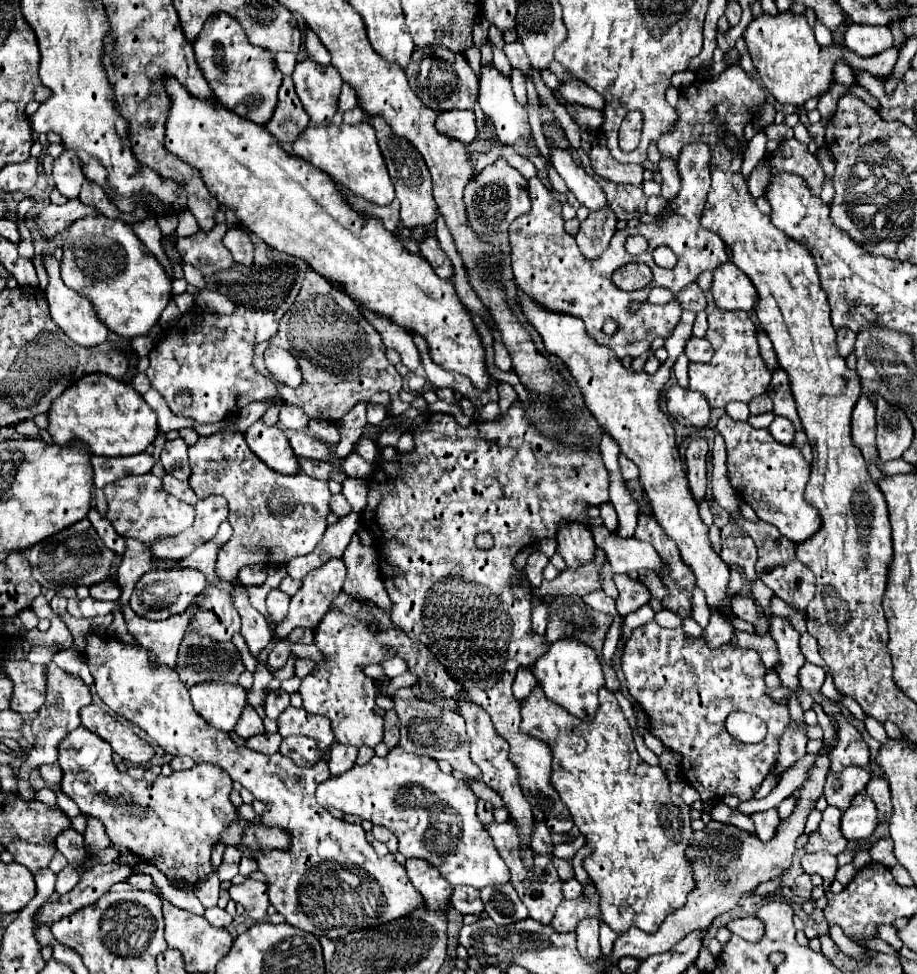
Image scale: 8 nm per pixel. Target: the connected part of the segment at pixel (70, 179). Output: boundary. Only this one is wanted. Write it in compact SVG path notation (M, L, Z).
M62 152L62 156L54 162L52 176L62 196L66 196L68 200L78 198L84 182L84 174L82 170L78 170L78 158L74 158L74 154Z

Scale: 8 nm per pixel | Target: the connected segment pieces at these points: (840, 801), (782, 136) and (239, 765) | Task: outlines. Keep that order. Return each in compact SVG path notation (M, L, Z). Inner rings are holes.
M856 766L846 768L838 774L828 774L826 786L824 786L824 798L828 800L828 804L846 812L852 798L866 788L870 778L872 778L872 774L868 770L856 768Z
M772 124L772 126L768 126L764 132L768 134L768 138L770 138L770 140L776 140L776 142L790 140L790 138L794 136L792 128L790 128L790 126L786 126L786 124L780 124L780 126L778 126L778 124Z
M88 632L86 640L86 662L96 692L108 708L142 728L164 752L190 756L196 764L212 762L220 766L234 782L250 790L254 798L268 804L260 820L262 824L278 826L292 834L288 852L254 852L260 872L268 876L270 904L288 924L316 936L340 938L404 918L424 906L422 894L414 890L404 866L396 862L394 854L380 858L372 844L366 842L360 824L348 824L318 806L314 790L320 782L330 778L324 760L316 766L300 768L288 756L264 756L246 746L236 746L226 732L206 726L206 722L194 714L188 688L180 682L176 672L170 672L170 668L154 670L148 664L146 648L124 646L110 634L98 636Z

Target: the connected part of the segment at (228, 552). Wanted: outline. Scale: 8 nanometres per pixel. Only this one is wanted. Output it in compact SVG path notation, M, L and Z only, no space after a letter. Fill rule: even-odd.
M238 414L224 418L224 430L218 430L212 436L200 436L198 442L188 450L190 466L192 466L192 476L190 476L190 486L196 492L198 498L208 498L212 494L224 496L230 506L230 516L228 522L234 528L232 538L222 546L218 552L218 562L216 562L216 574L220 580L234 580L244 566L254 566L254 564L288 564L294 556L304 556L314 550L314 546L320 542L324 530L326 530L326 516L330 514L330 490L328 482L314 480L308 474L280 474L268 468L256 454L252 454L250 448L246 448L246 440L242 432L232 430Z

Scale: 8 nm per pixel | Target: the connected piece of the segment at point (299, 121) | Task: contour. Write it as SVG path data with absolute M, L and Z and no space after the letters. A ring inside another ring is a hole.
M284 78L278 92L278 106L272 120L266 124L266 130L282 144L292 144L298 134L308 126L308 122L310 118L294 92L292 78Z

